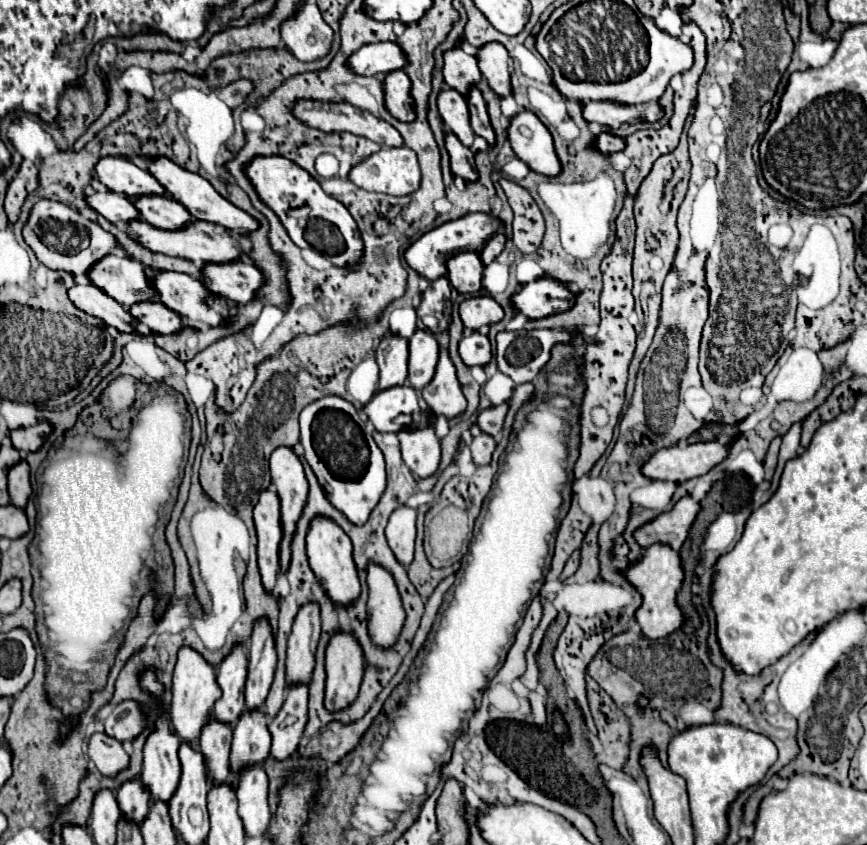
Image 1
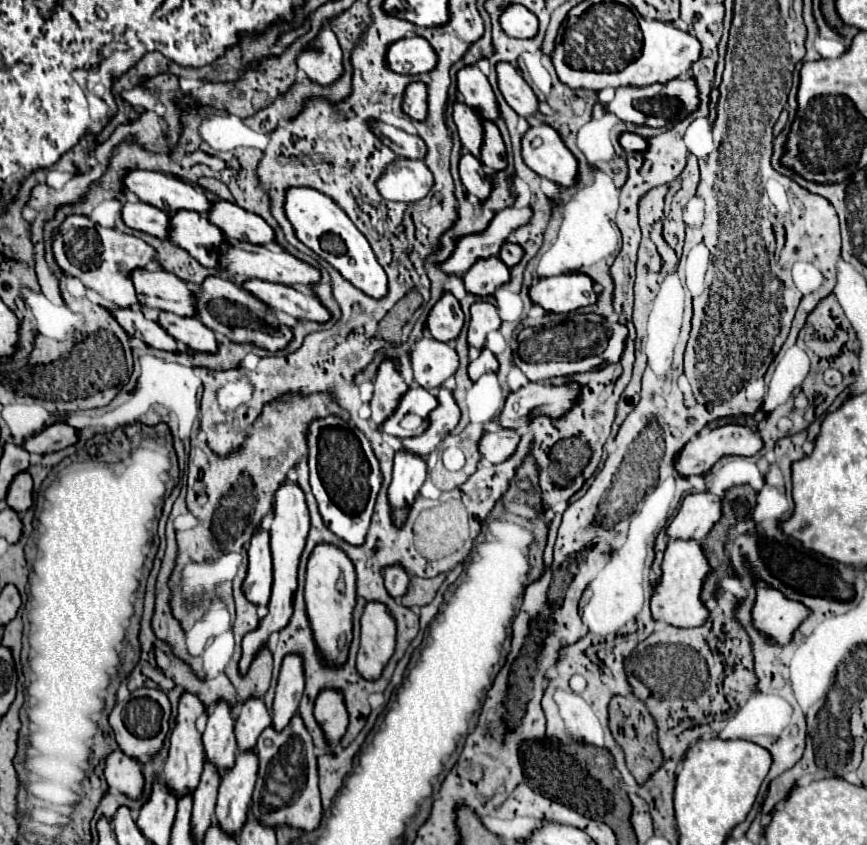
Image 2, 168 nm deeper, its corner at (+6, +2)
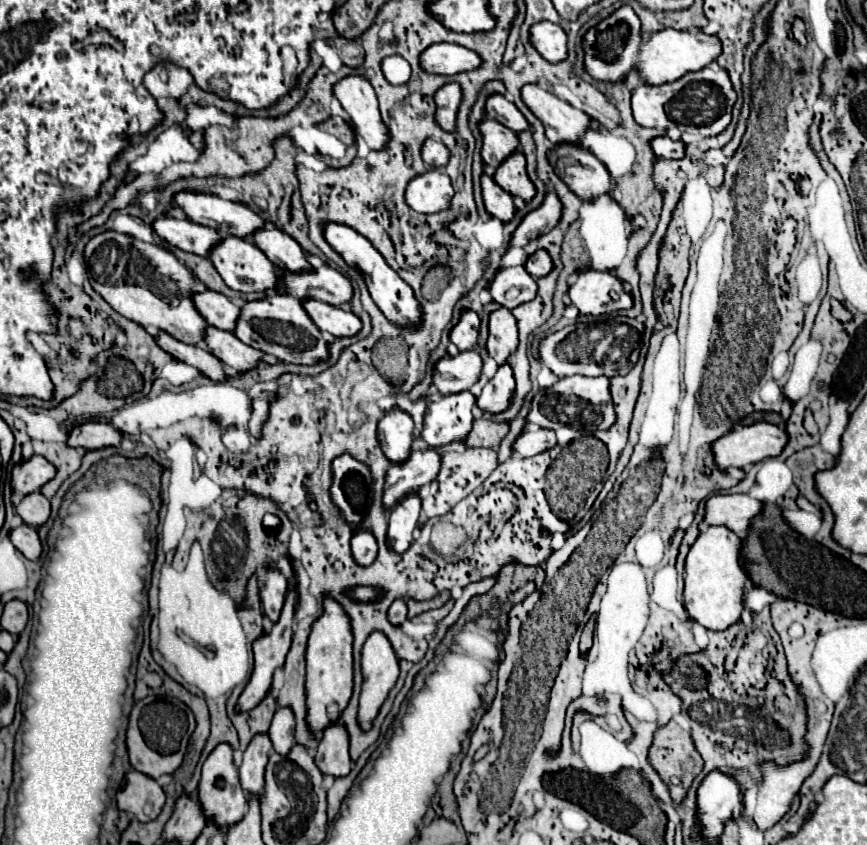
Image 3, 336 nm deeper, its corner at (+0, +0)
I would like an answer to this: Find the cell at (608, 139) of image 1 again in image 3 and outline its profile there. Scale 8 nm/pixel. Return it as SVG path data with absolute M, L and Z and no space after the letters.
M666 136L650 140L650 148L658 158L682 158L684 156L684 144L682 142L672 142Z

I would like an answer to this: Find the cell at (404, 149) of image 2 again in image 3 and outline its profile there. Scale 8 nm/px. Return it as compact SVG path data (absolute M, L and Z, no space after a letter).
M424 140L424 144L420 146L420 156L424 160L424 164L428 164L430 168L442 168L448 164L450 152L448 148L440 142L440 140Z

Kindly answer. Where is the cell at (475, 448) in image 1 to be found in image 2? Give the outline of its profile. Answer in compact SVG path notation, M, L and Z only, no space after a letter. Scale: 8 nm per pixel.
M502 428L498 432L488 432L480 440L480 454L492 462L508 460L520 444L520 434L516 430Z

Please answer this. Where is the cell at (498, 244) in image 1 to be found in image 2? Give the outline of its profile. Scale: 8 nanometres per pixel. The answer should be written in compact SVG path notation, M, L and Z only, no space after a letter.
M506 242L500 250L500 260L506 264L506 266L516 266L524 256L524 250L518 246L518 244L512 244L512 242Z

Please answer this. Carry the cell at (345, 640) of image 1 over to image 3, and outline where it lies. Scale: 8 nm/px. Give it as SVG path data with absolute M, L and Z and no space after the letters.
M336 722L324 728L314 762L322 770L322 774L346 776L350 772L352 760L348 754L348 730L344 728L344 724Z

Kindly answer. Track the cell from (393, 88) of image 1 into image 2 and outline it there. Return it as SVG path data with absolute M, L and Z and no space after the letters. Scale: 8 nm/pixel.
M412 82L406 88L404 110L410 118L424 122L428 116L428 88L424 82Z

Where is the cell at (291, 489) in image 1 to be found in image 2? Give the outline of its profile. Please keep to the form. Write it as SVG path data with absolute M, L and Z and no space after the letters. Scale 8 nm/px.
M284 482L278 488L276 494L276 506L274 506L274 522L270 530L270 548L272 548L272 560L274 560L274 586L272 586L272 598L268 604L268 614L260 620L260 626L244 636L242 642L242 660L240 660L240 676L246 676L252 660L256 654L268 644L272 632L280 632L284 626L288 626L292 618L292 598L296 590L296 572L300 564L300 556L306 544L306 536L310 530L310 516L306 510L306 500L298 484L288 484Z

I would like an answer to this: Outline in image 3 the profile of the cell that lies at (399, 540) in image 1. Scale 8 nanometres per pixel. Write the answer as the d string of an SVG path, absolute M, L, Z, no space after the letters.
M396 598L388 610L388 620L392 624L402 624L406 620L406 614L408 614L408 604L406 604L406 598Z

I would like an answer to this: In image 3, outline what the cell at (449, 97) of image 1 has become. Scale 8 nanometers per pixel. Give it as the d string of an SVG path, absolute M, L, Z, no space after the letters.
M484 118L478 124L478 130L482 134L482 160L486 166L496 168L504 158L508 158L518 148L516 132L502 126L496 120Z

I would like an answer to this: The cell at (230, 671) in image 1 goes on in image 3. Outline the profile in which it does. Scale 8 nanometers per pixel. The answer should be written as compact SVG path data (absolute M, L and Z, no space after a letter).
M220 742L210 756L206 758L204 766L202 766L202 778L198 784L198 800L202 802L204 808L204 816L206 818L214 818L218 826L226 828L234 822L238 822L244 812L246 812L246 792L244 788L240 788L240 778L238 778L238 770L232 758L232 746L228 742Z

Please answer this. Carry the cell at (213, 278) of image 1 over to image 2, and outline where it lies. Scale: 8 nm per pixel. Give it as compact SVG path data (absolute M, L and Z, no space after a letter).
M250 280L244 284L244 288L258 296L262 302L266 302L272 310L282 310L298 320L324 324L332 318L330 310L326 310L314 294L304 294L292 286L274 286L272 282Z

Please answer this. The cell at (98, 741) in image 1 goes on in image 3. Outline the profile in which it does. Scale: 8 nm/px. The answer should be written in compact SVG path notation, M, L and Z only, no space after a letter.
M130 770L126 774L124 786L116 794L118 808L134 814L140 822L154 820L164 806L164 792L156 780L144 776L142 772Z

